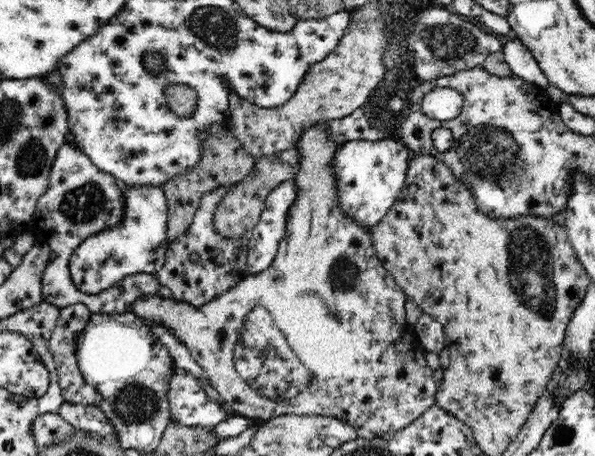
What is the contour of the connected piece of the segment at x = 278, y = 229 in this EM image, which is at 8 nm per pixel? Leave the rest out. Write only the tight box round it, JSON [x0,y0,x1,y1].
[246,179,298,276]

